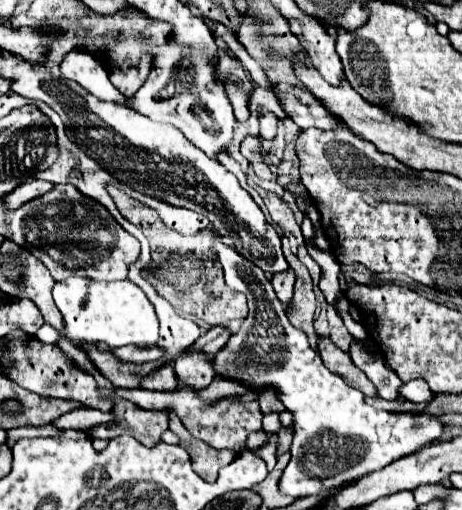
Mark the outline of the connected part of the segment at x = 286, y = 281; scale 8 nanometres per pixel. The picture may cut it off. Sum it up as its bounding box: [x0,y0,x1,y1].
[273,268,295,304]

